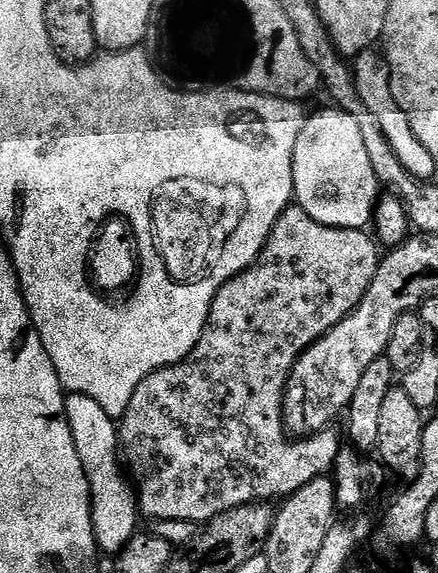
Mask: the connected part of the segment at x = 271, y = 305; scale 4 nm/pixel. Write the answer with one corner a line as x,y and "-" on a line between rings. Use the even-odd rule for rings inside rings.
290,205
288,210
277,217
277,223
273,226
256,262
247,267
243,273
226,280
219,288
209,309
207,324
203,328
201,339
197,341
193,351
183,362
153,371
139,384
139,388
135,388
131,396
131,404
127,404
127,412
119,419
117,440
124,469
135,487
137,505
144,517
146,514
149,520
158,522
183,520
204,524
231,508
239,508
252,502
268,503
273,500
269,498
280,499
282,496
294,494
311,480
328,475
334,469
334,462
339,451
337,438
332,434
334,431
326,428
318,434
310,434
307,438
290,440
285,432
285,424
281,421
281,400
285,397
285,381
289,379
289,372
297,363
297,357
311,344
315,344
315,340
319,340
327,331
335,328
335,324
339,324
339,320
346,318
363,300
379,265
378,243
370,235
369,239
367,235
365,230
344,230
324,226
311,220
311,216
307,216
307,212
303,212
300,206

